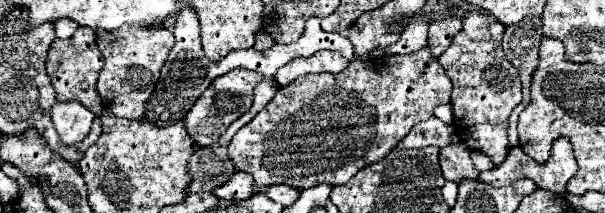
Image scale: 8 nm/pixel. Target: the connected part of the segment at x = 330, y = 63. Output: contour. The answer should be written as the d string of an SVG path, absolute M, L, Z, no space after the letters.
M322 50L322 52L314 52L312 56L298 56L298 60L292 60L290 64L284 64L278 72L276 72L276 82L280 86L290 84L294 78L302 76L302 74L322 73L322 72L342 72L348 66L348 60L340 54L340 52L332 52L332 50Z

